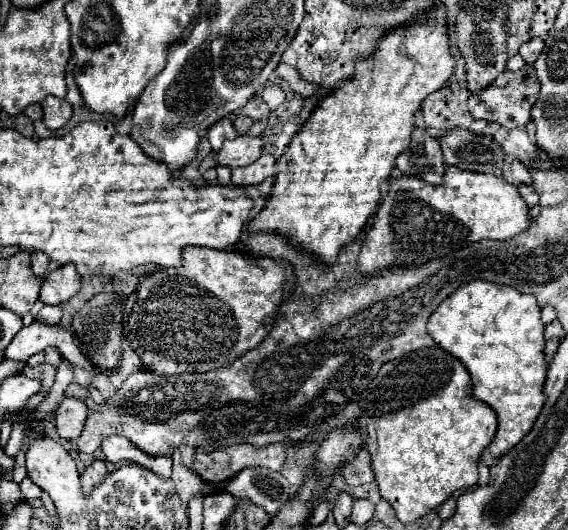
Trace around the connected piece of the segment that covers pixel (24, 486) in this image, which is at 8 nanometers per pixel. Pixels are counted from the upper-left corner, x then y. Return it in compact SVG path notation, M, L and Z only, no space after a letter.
M26 477L19 486L25 500L38 499L42 495L42 490L29 477Z

